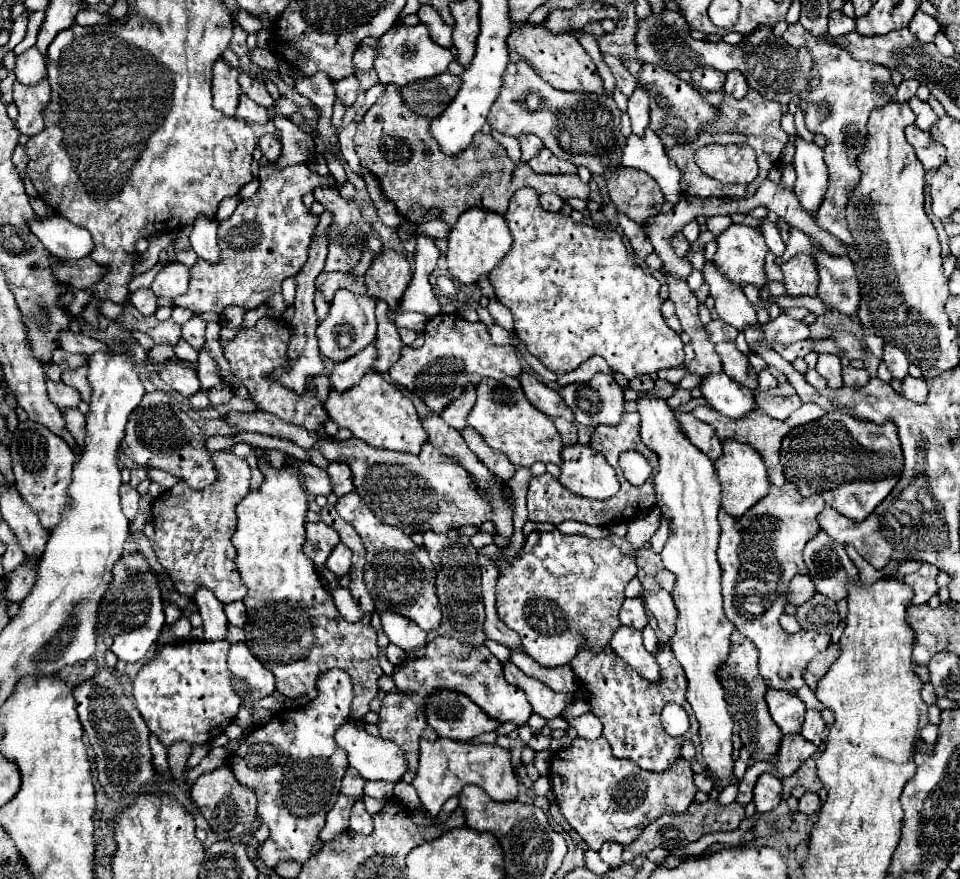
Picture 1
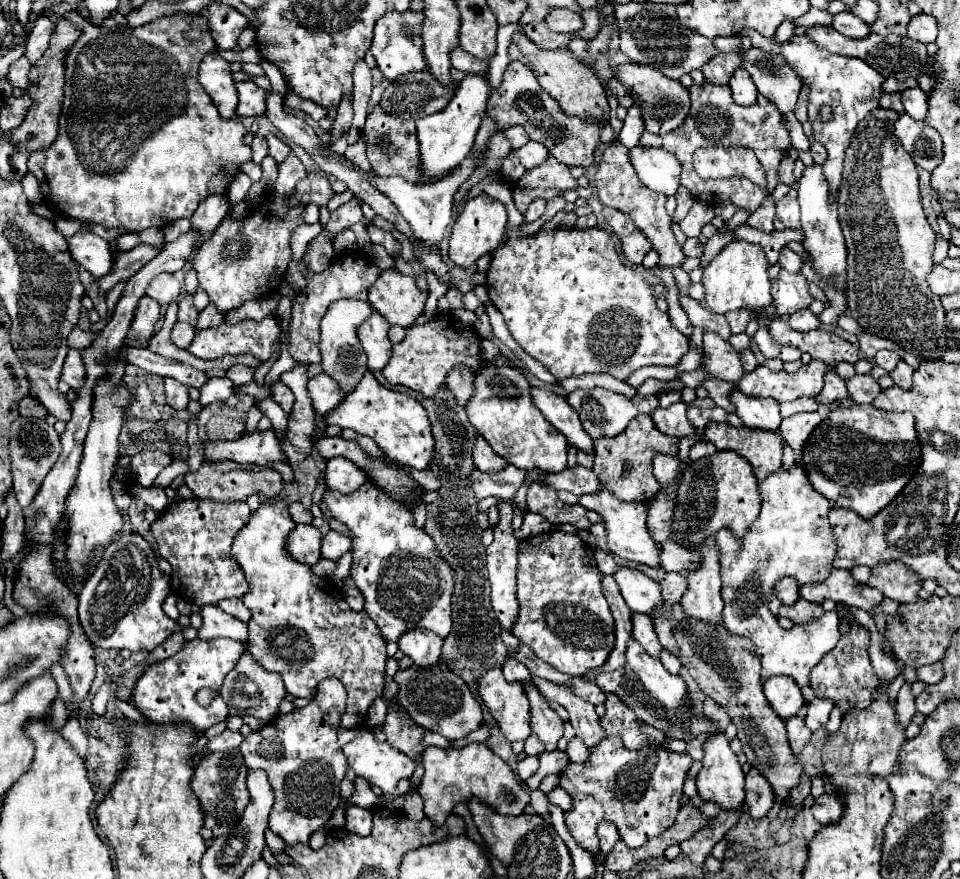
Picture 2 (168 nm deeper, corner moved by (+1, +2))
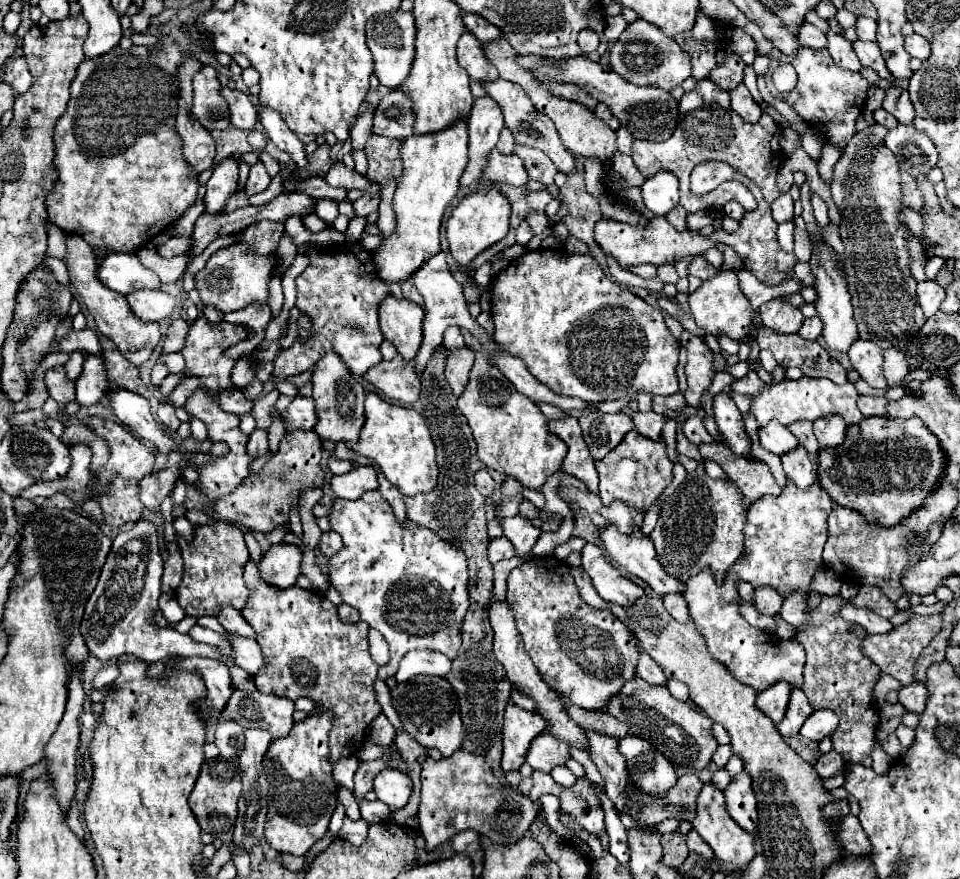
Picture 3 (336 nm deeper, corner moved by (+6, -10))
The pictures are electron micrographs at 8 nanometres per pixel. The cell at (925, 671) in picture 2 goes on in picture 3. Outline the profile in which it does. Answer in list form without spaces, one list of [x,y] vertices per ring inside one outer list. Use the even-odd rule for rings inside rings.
[[[911,684],[911,686],[903,686],[899,690],[899,704],[913,714],[921,714],[925,710],[925,698],[927,698],[927,690],[923,690],[923,684]]]

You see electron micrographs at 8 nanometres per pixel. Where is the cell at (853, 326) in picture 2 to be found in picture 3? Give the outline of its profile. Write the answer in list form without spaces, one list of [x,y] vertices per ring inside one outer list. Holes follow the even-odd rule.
[[[859,339],[851,346],[847,356],[851,360],[851,366],[859,372],[859,376],[871,388],[879,388],[879,390],[887,388],[887,382],[885,382],[885,376],[883,376],[883,370],[881,370],[883,350],[877,344]]]

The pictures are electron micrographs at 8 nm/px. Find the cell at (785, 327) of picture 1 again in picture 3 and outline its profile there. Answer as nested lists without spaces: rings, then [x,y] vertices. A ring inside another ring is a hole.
[[[811,316],[811,318],[805,318],[799,334],[807,340],[817,340],[821,336],[821,328],[823,328],[823,322],[819,316]]]

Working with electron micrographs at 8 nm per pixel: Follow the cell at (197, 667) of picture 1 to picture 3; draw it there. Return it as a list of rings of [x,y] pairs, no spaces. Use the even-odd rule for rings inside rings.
[[[193,656],[193,658],[179,658],[177,668],[181,670],[199,670],[205,686],[207,686],[207,696],[199,700],[199,712],[207,720],[213,712],[219,714],[229,696],[233,694],[233,684],[227,666],[213,658],[203,658],[203,656]]]

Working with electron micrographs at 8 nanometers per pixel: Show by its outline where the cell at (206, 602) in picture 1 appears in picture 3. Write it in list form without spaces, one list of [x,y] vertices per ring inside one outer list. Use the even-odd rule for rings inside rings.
[[[229,634],[229,642],[235,648],[235,664],[241,666],[247,674],[255,676],[263,666],[263,654],[261,654],[259,644],[255,640],[241,638],[235,634]]]

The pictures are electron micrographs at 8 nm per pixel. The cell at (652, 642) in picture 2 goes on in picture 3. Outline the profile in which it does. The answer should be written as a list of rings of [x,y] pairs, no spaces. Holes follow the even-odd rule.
[[[641,652],[641,656],[639,656],[637,676],[641,676],[641,678],[643,678],[645,682],[649,682],[649,684],[667,686],[667,676],[663,674],[661,666],[655,664],[655,660],[651,660],[651,656],[647,656],[645,652]]]

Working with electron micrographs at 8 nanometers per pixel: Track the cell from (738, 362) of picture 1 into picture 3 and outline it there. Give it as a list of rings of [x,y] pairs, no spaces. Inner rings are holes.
[[[683,332],[679,344],[687,350],[687,364],[685,364],[687,390],[683,392],[683,396],[689,406],[697,406],[703,390],[711,386],[711,380],[715,376],[713,362],[711,362],[711,350],[703,338],[693,336],[689,332]]]

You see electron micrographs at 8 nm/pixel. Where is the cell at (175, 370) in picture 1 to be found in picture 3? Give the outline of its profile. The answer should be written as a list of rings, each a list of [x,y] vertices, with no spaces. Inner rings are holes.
[[[161,404],[159,408],[157,408],[157,418],[159,418],[159,422],[165,426],[165,428],[169,428],[169,430],[177,430],[179,428],[179,424],[181,424],[181,420],[175,416],[175,408],[171,406],[171,404]]]

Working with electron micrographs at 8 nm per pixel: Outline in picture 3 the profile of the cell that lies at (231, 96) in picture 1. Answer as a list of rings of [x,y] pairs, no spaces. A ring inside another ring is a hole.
[[[203,66],[193,78],[193,106],[191,114],[195,118],[211,118],[211,130],[229,128],[229,108],[223,96],[219,94],[217,70]]]

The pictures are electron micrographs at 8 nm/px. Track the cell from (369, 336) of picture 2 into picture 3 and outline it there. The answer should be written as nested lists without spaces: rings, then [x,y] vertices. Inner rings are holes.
[[[343,242],[335,248],[311,248],[307,252],[309,266],[297,276],[297,308],[315,316],[315,336],[307,344],[295,342],[275,358],[273,374],[287,378],[309,370],[327,352],[337,352],[355,376],[363,376],[373,364],[381,362],[379,344],[383,332],[379,328],[379,304],[387,298],[389,286],[375,276],[371,252],[359,242]]]

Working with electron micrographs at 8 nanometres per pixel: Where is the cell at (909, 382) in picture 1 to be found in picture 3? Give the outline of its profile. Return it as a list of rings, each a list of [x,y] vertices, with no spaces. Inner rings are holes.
[[[887,348],[883,350],[883,374],[887,378],[887,384],[889,386],[897,386],[905,374],[909,372],[909,364],[907,364],[907,358],[901,350],[897,348]]]

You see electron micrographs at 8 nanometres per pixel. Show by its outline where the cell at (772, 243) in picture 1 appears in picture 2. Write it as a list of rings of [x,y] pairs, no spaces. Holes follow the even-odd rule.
[[[786,246],[780,252],[778,263],[782,268],[786,268],[788,272],[800,272],[800,256],[794,254],[792,250],[788,250]]]

